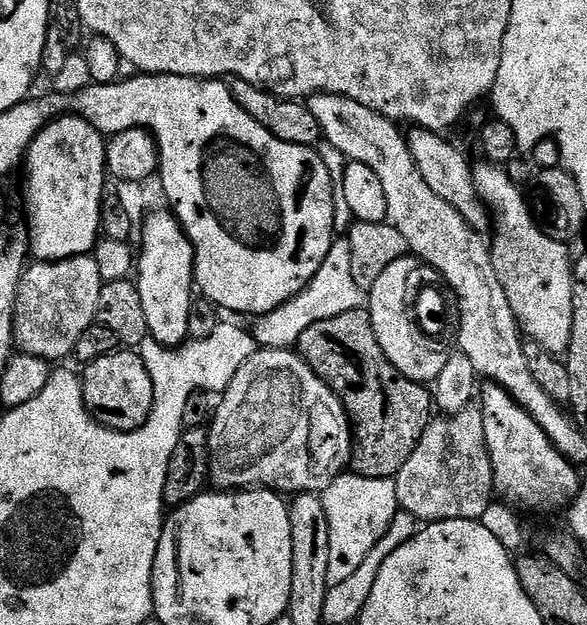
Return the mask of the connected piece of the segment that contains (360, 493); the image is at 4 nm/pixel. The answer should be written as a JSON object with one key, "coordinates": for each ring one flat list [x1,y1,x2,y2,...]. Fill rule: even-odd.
{"coordinates":[[345,472,339,478,336,478,334,484,330,484,322,491,322,499,326,510,326,521,329,524,330,538,330,564,327,565,327,579,329,580,329,586,337,586,342,584,344,580,350,580,350,576,354,576,354,572,358,572,358,568,362,568,362,560,366,560,366,556,370,556,370,552,378,544,378,540,382,540,382,536,390,528,394,516,400,510,400,501,396,498,396,484,392,478,367,478,364,474,355,472]]}

